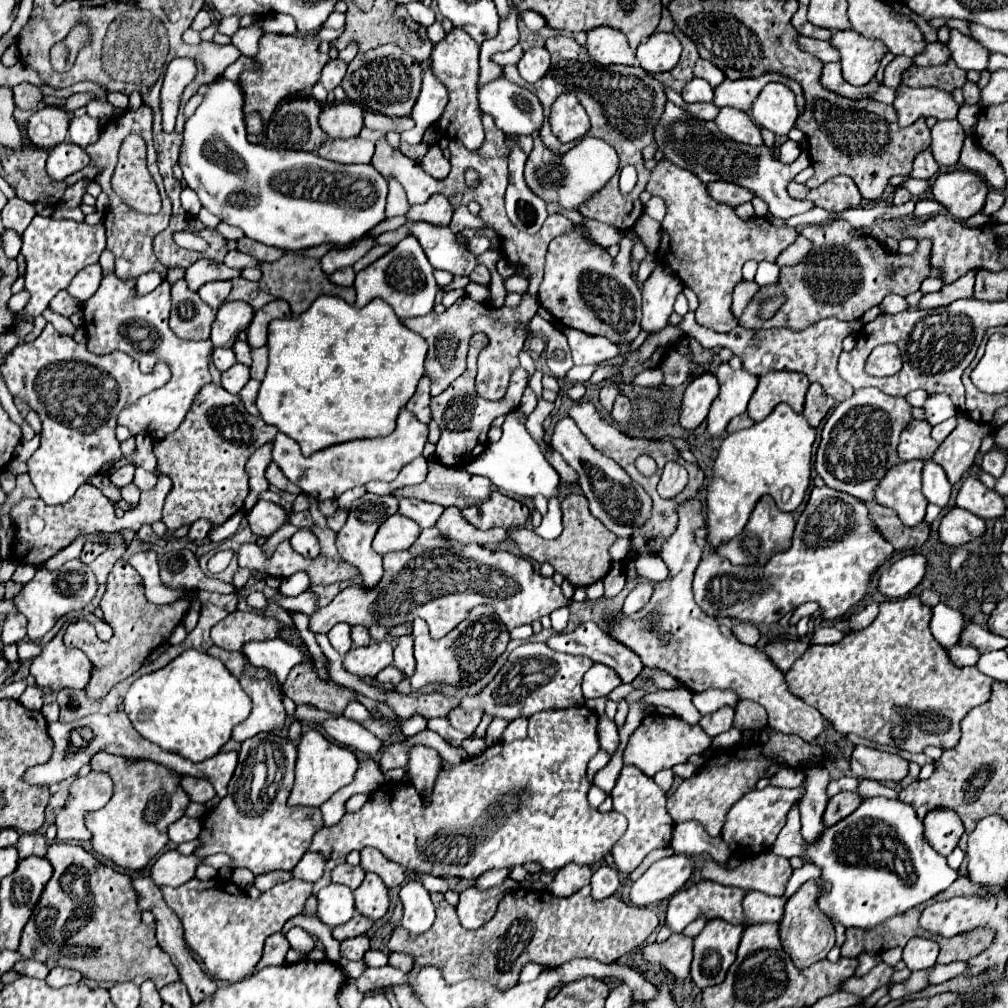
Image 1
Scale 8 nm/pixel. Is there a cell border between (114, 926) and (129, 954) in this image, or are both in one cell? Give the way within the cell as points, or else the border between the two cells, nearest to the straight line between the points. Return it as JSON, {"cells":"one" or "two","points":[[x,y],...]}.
{"cells":"one","points":[[124,940]]}

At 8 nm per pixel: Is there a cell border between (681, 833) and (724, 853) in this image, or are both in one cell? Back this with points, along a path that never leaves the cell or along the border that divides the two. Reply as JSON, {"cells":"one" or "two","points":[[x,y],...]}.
{"cells":"one","points":[[703,845]]}

